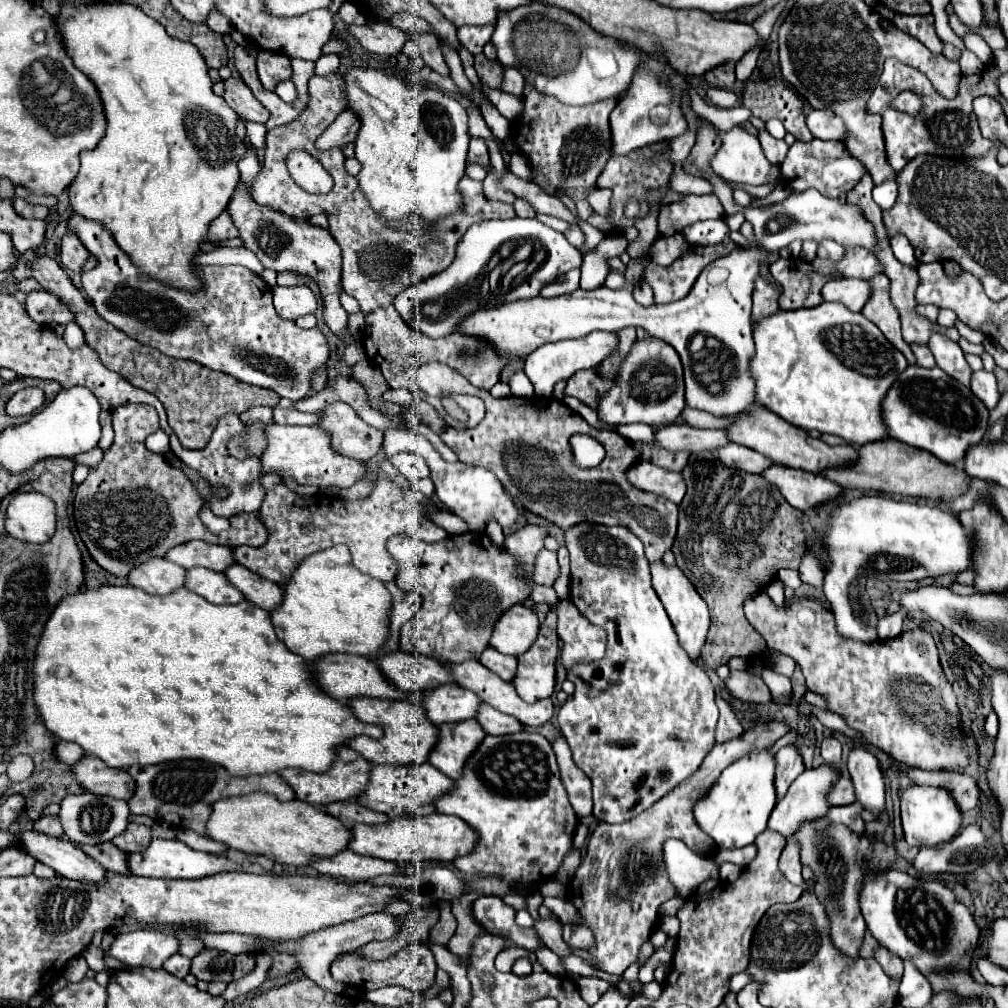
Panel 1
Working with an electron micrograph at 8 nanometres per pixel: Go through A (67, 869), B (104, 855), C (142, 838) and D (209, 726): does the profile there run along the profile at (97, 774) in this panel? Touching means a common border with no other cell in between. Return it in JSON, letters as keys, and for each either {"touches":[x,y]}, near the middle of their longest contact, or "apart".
{"A":"apart","B":"apart","C":"apart","D":{"touches":[104,762]}}

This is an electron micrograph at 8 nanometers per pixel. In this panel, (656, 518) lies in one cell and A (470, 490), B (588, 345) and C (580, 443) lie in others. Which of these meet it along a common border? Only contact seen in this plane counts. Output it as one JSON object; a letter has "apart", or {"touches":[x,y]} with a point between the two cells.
{"A":{"touches":[496,478]},"B":{"touches":[542,396]},"C":{"touches":[571,451]}}

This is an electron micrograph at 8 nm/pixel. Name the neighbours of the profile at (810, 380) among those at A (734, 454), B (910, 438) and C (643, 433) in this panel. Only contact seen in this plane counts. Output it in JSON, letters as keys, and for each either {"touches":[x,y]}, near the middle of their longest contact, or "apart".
{"A":"apart","B":{"touches":[883,396]},"C":"apart"}

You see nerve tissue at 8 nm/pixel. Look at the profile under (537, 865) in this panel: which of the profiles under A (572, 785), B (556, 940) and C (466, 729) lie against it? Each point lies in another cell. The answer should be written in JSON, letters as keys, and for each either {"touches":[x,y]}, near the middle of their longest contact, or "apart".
{"A":{"touches":[561,781]},"B":"apart","C":{"touches":[468,755]}}

